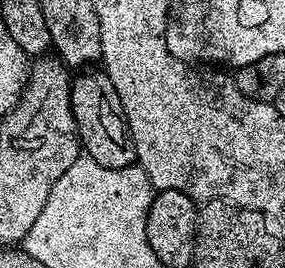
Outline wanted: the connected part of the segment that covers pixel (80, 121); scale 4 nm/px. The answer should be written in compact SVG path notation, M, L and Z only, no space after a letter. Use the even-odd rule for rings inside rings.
M90 69L79 75L82 76L79 79L77 76L70 84L70 100L74 120L78 126L78 137L85 154L92 156L95 161L108 169L131 166L136 159L134 142L130 136L130 130L126 128L120 97L112 81L102 69Z

